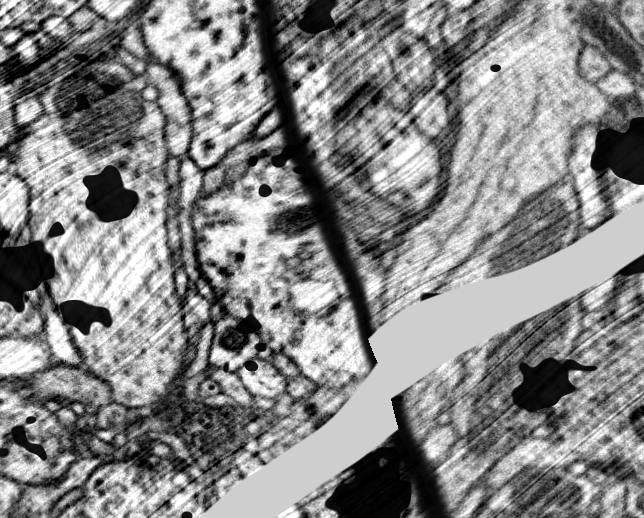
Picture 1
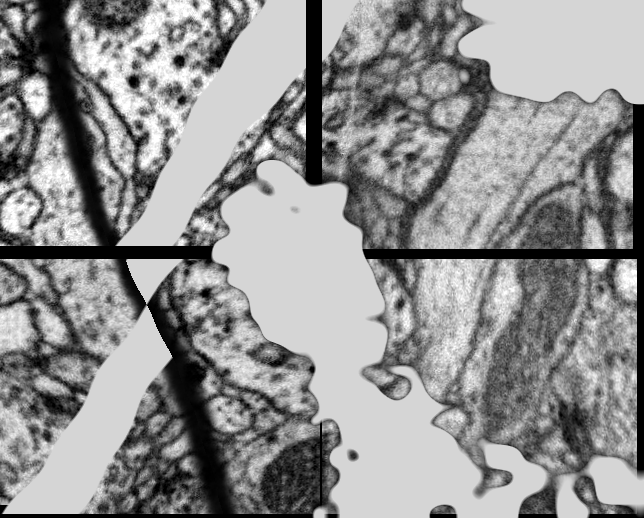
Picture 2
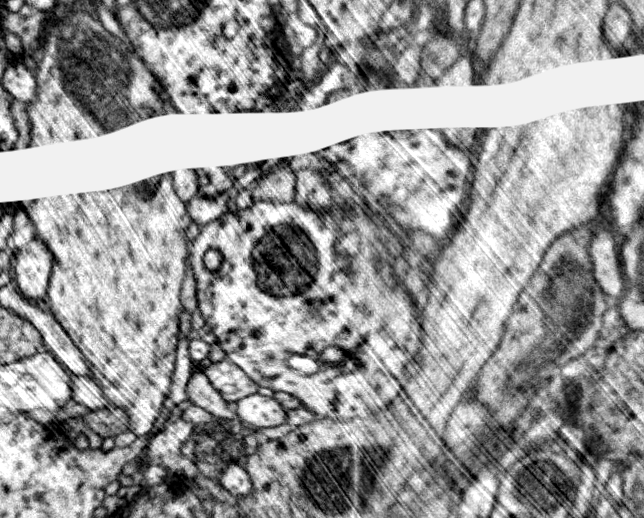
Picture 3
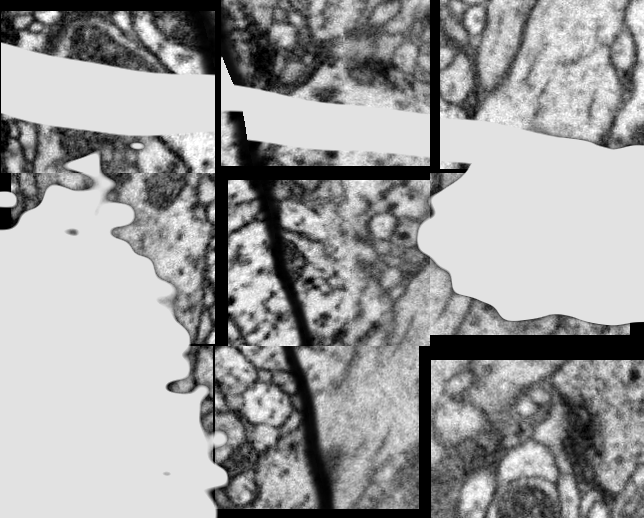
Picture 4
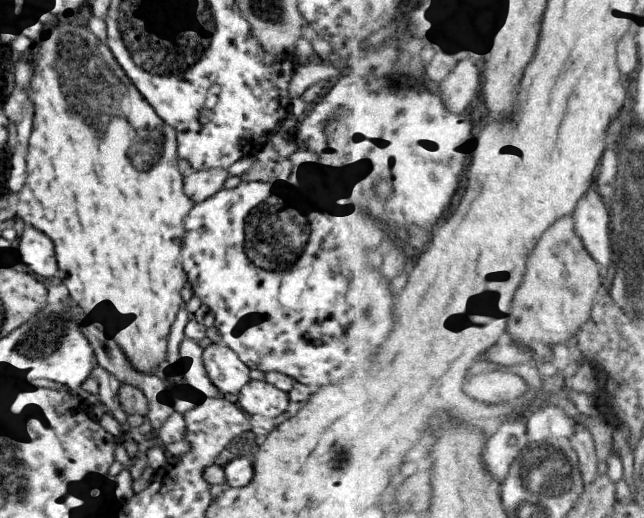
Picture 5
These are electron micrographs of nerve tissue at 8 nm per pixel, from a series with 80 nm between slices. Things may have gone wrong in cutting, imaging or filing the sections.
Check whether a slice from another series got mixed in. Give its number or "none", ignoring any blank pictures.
none

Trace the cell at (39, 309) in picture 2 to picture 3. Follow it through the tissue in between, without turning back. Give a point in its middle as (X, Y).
(84, 392)

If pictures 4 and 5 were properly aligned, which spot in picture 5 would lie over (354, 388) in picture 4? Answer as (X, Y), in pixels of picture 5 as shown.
(388, 383)

